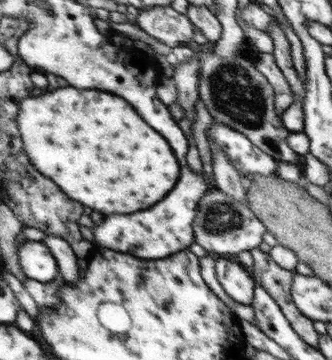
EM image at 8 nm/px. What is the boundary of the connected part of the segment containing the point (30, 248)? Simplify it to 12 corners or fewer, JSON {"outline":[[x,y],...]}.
{"outline":[[26,240],[19,253],[31,279],[62,277],[59,261],[44,241]]}

